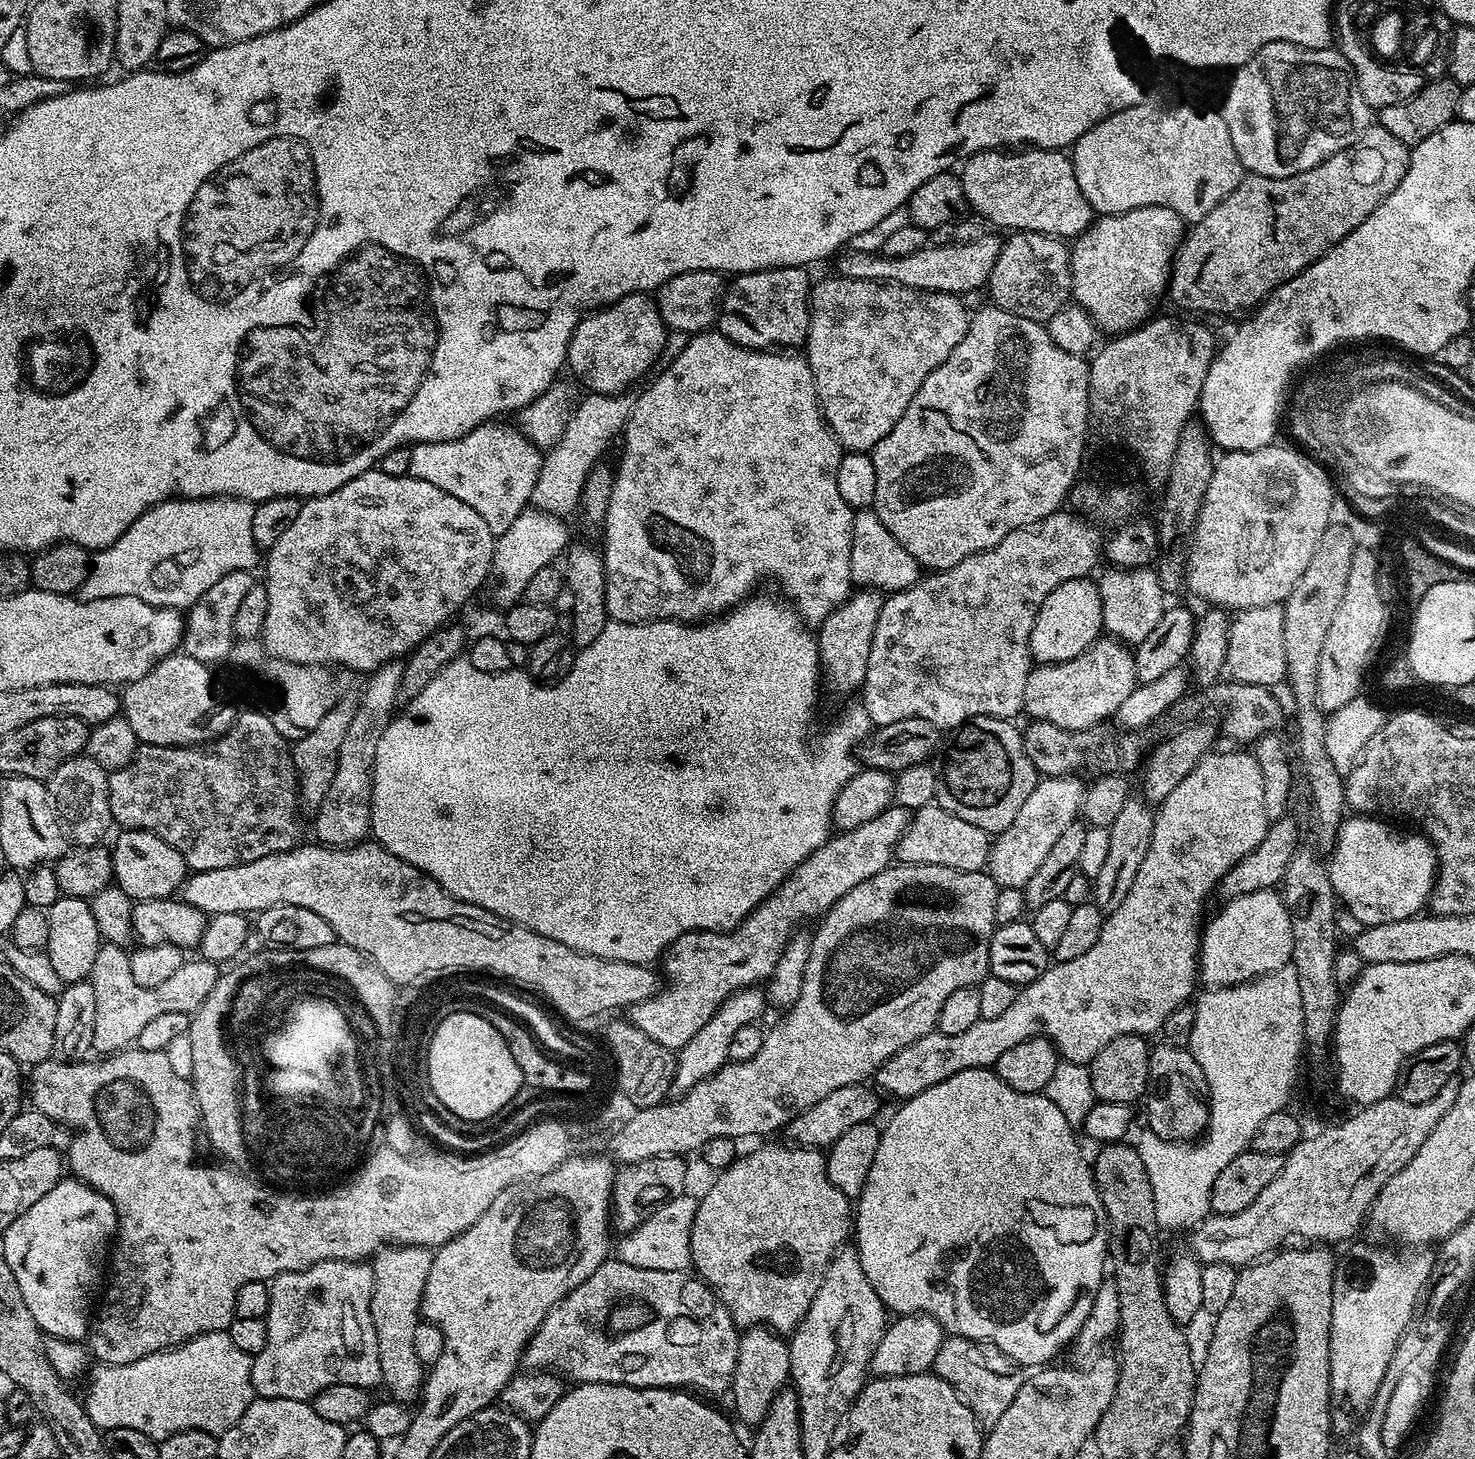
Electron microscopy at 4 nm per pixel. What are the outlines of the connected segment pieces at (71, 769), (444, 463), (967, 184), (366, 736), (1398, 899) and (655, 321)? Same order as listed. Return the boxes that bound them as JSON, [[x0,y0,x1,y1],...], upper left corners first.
[[46,754,113,845],[409,422,543,535],[958,146,1094,238],[315,658,404,848],[1326,814,1438,926],[567,292,668,393]]

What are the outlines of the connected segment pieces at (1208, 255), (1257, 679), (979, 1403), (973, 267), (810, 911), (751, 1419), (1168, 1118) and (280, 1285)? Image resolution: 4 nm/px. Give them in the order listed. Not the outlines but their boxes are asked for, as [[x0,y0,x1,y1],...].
[[1170,126,1409,314],[1224,605,1286,686],[931,1334,1026,1430],[835,234,1001,294],[626,806,910,1050],[730,1326,791,1426],[1143,1042,1208,1141],[251,1260,382,1400]]

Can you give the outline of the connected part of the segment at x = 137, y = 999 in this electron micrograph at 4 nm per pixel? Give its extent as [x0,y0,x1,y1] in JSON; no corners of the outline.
[90,943,222,1054]

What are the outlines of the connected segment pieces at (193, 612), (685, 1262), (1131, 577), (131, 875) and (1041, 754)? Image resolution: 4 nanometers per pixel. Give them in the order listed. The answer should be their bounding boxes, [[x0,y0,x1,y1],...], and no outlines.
[[182,570,254,666],[615,1194,697,1271],[1098,566,1166,646],[111,828,190,902],[1022,720,1142,777]]

